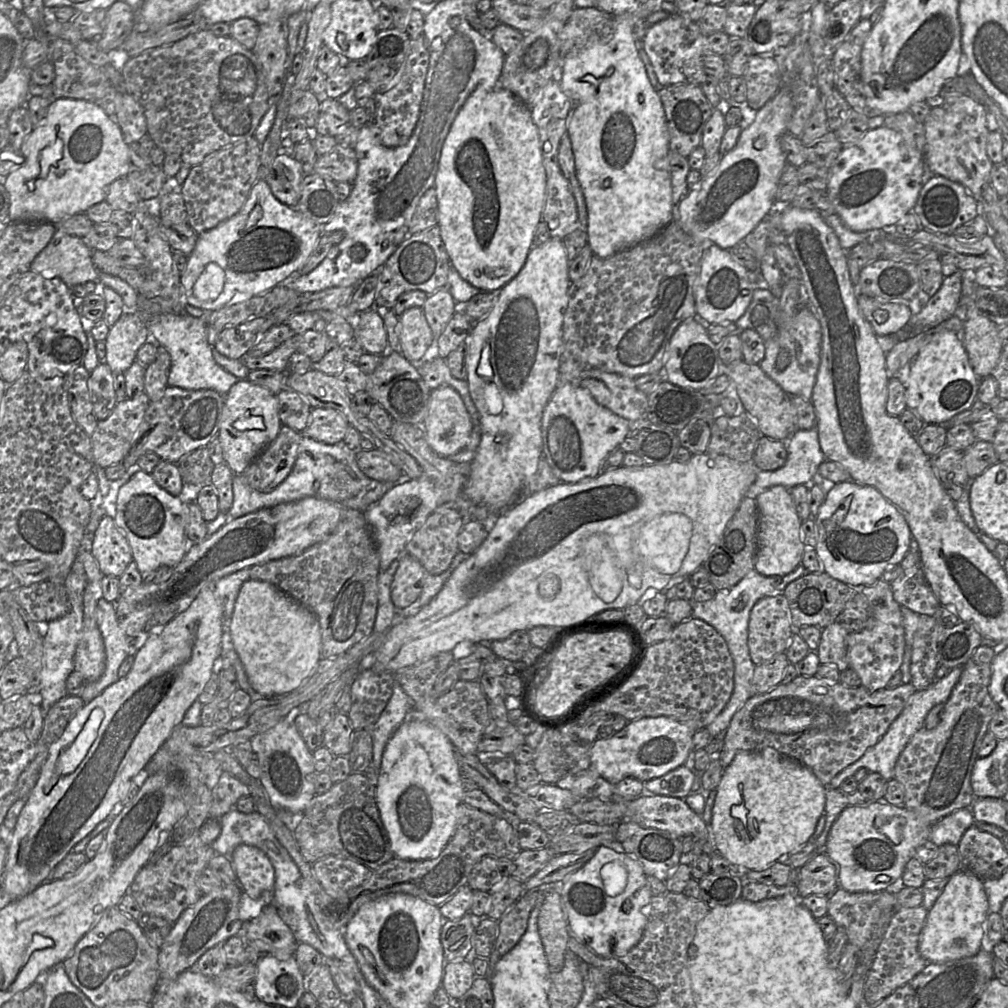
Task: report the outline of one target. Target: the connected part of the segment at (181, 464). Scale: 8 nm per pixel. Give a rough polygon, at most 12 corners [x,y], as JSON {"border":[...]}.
{"border":[[206,446],[176,465],[189,489],[209,483],[215,467]]}

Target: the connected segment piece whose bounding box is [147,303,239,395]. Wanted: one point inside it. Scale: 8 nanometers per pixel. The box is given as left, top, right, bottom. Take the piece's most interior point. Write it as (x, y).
(193, 367)

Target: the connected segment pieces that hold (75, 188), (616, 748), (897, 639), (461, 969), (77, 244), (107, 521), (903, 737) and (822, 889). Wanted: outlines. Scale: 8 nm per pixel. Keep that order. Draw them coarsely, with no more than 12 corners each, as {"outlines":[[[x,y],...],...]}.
{"outlines":[[[52,100],[2,179],[10,222],[105,201],[131,169],[98,105]],[[666,716],[596,739],[590,767],[614,785],[684,764],[694,732]],[[882,579],[861,593],[871,618],[848,636],[849,667],[869,690],[903,662],[901,606]],[[468,959],[445,963],[442,988],[456,1002],[471,988]],[[59,228],[30,271],[69,288],[100,284],[90,249]],[[104,515],[91,554],[103,576],[119,578],[133,560],[114,518]],[[962,666],[916,691],[879,741],[826,786],[860,768],[894,778],[897,759],[929,711],[945,703]],[[819,852],[799,869],[798,896],[830,896],[837,867]]]}

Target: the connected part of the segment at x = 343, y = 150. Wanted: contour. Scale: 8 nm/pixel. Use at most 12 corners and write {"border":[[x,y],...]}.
{"border":[[336,145],[319,156],[313,173],[352,183],[358,160],[353,148]]}

